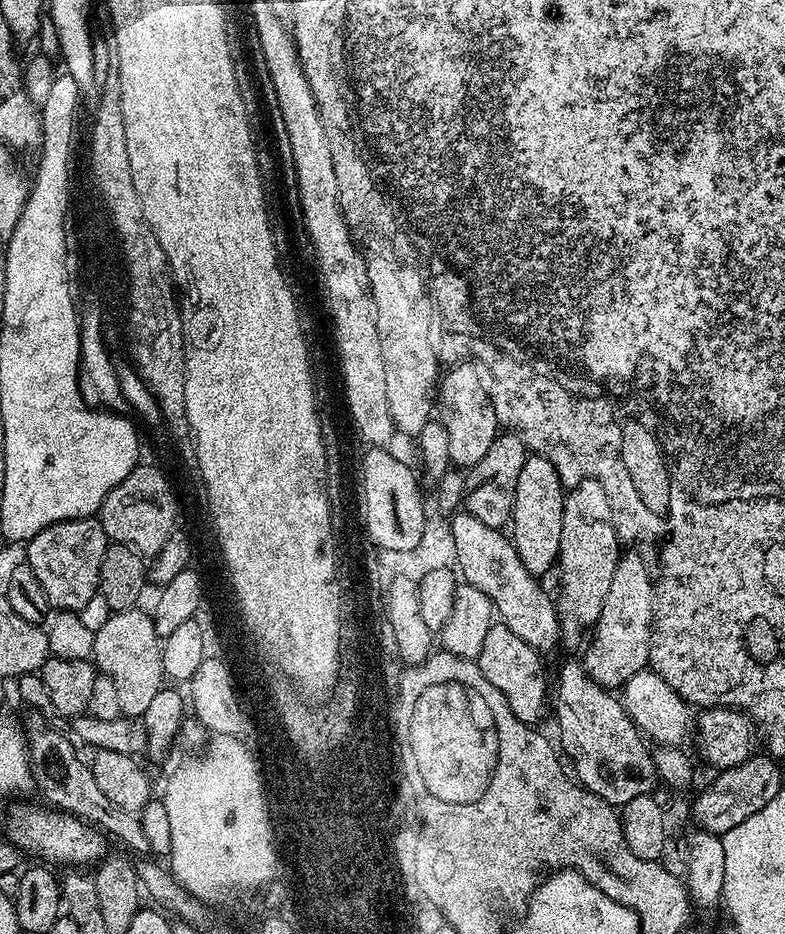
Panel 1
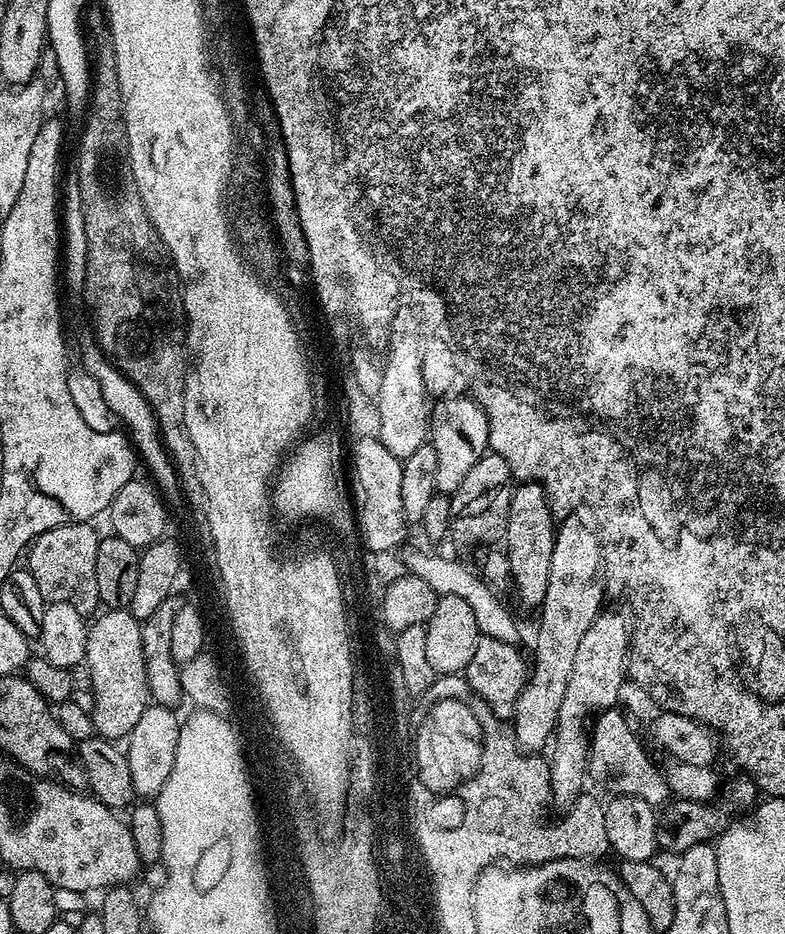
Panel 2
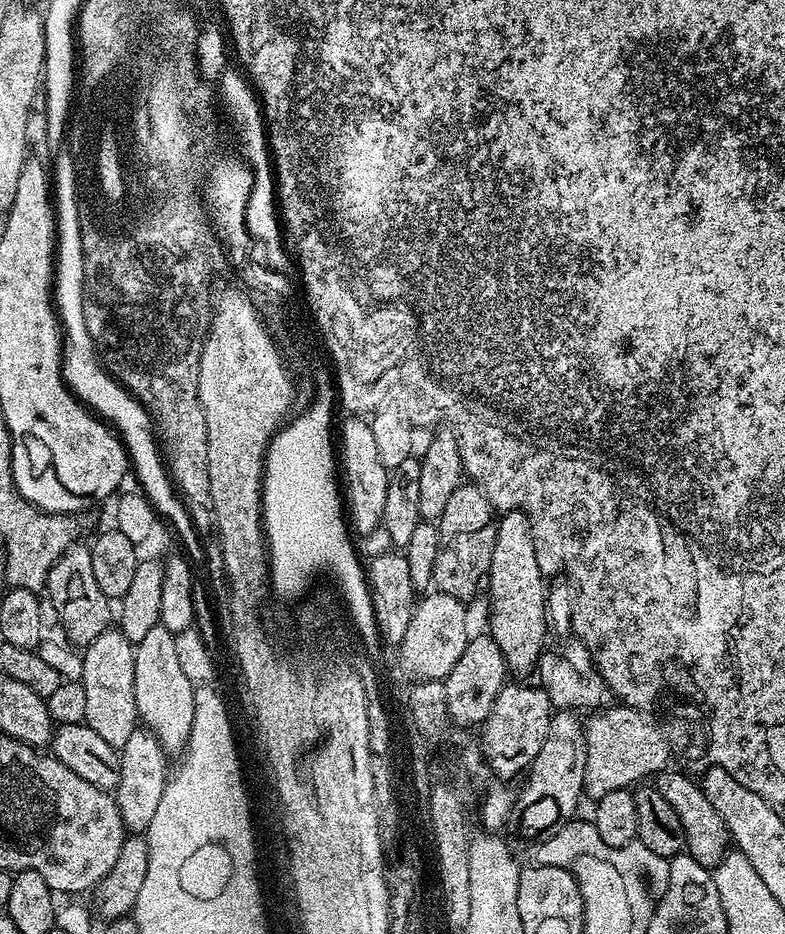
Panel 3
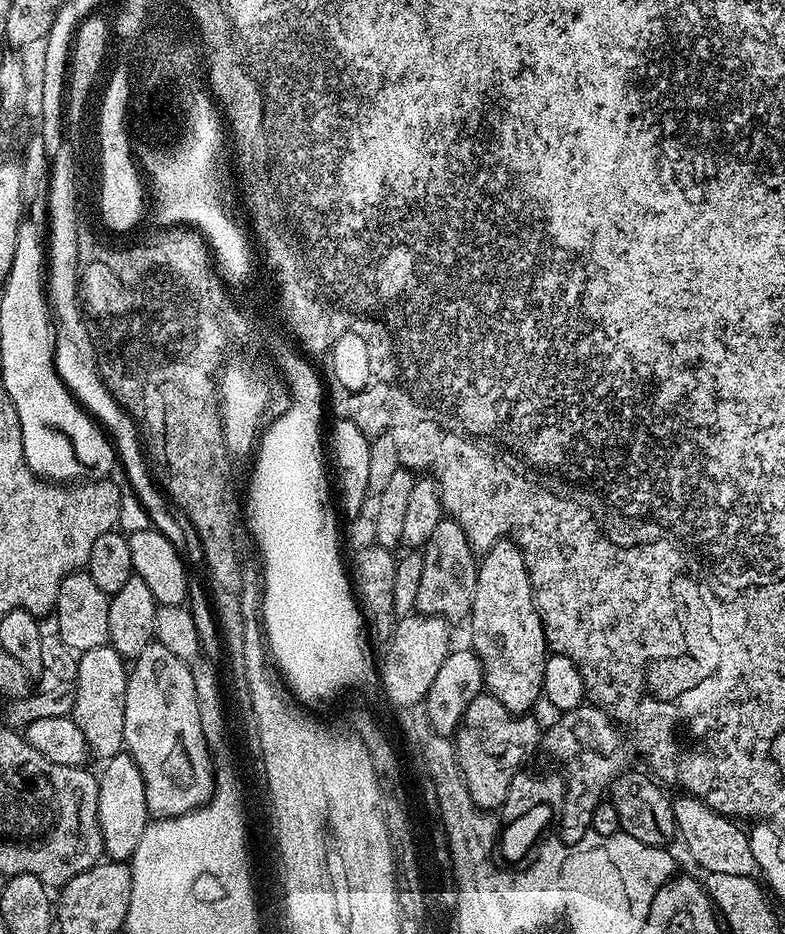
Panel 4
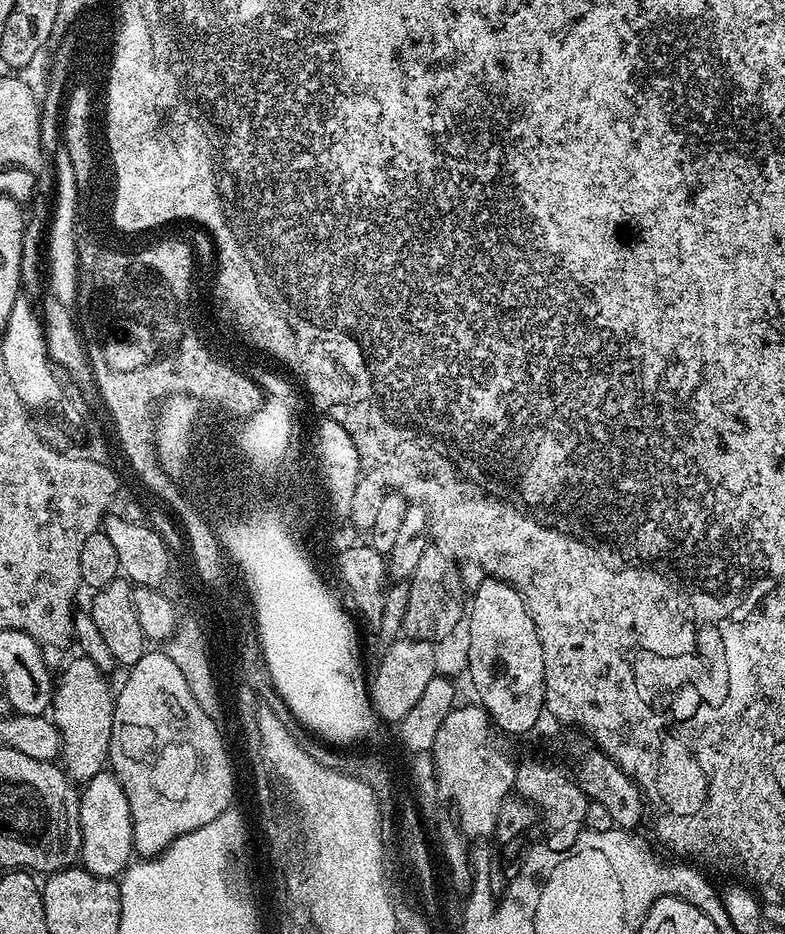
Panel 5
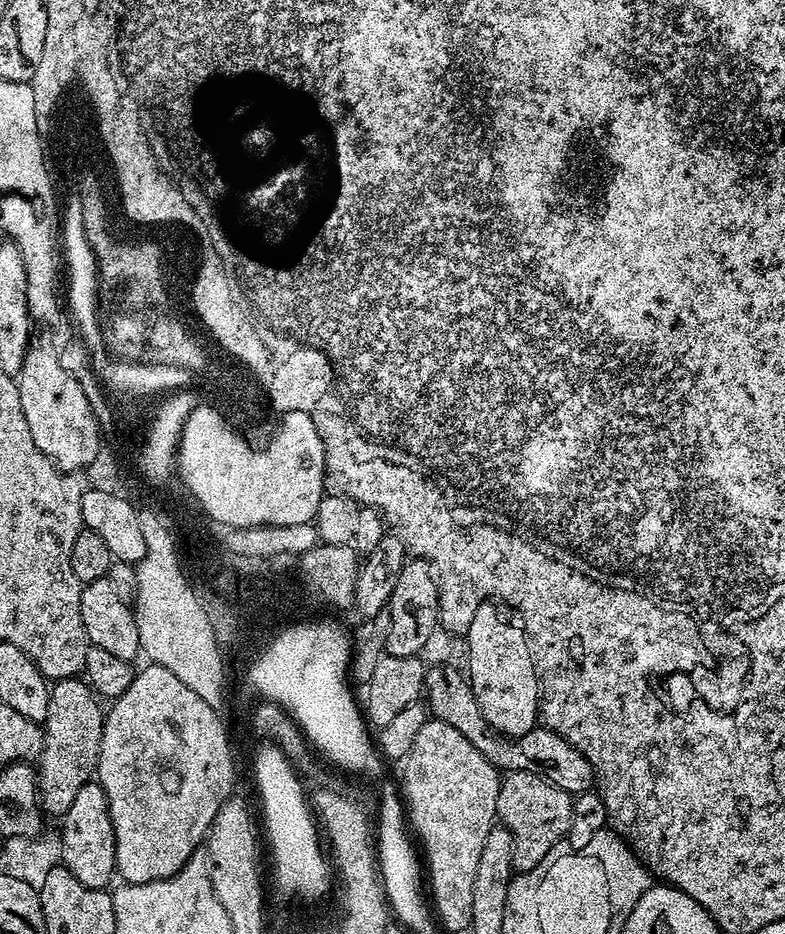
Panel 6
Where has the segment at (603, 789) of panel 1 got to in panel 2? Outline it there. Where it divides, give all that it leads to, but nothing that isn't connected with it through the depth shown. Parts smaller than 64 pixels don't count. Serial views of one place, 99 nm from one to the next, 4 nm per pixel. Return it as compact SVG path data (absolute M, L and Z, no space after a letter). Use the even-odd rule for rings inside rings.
M605 710L595 717L590 728L588 745L588 772L600 784L605 784L617 796L636 795L646 802L660 806L669 799L668 778L656 769L638 737L632 733L628 720L617 710Z

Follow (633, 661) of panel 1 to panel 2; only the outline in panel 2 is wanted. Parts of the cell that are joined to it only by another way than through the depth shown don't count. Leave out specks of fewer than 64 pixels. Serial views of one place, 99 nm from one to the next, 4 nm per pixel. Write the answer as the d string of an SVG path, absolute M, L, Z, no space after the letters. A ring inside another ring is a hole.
M601 611L596 621L582 634L582 642L578 651L574 653L574 666L570 670L570 682L566 686L566 694L562 698L562 706L558 710L558 723L554 733L554 745L556 749L550 755L550 767L552 770L552 792L560 792L564 800L568 800L568 792L572 792L572 780L576 780L576 788L582 792L586 788L586 773L588 772L588 745L590 743L589 721L597 714L611 709L612 704L620 696L620 687L626 684L628 670L628 642L630 639L630 624L620 612Z

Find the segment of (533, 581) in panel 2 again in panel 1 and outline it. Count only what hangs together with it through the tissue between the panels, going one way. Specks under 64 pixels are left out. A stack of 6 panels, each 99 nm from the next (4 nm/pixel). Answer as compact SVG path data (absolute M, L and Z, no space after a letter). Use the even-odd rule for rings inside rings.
M529 455L528 461L522 466L522 474L518 474L510 521L510 539L516 547L516 553L522 558L522 566L526 566L526 570L530 570L530 574L537 578L544 578L544 575L551 568L553 571L558 564L565 488L566 485L560 481L558 470L546 456Z

